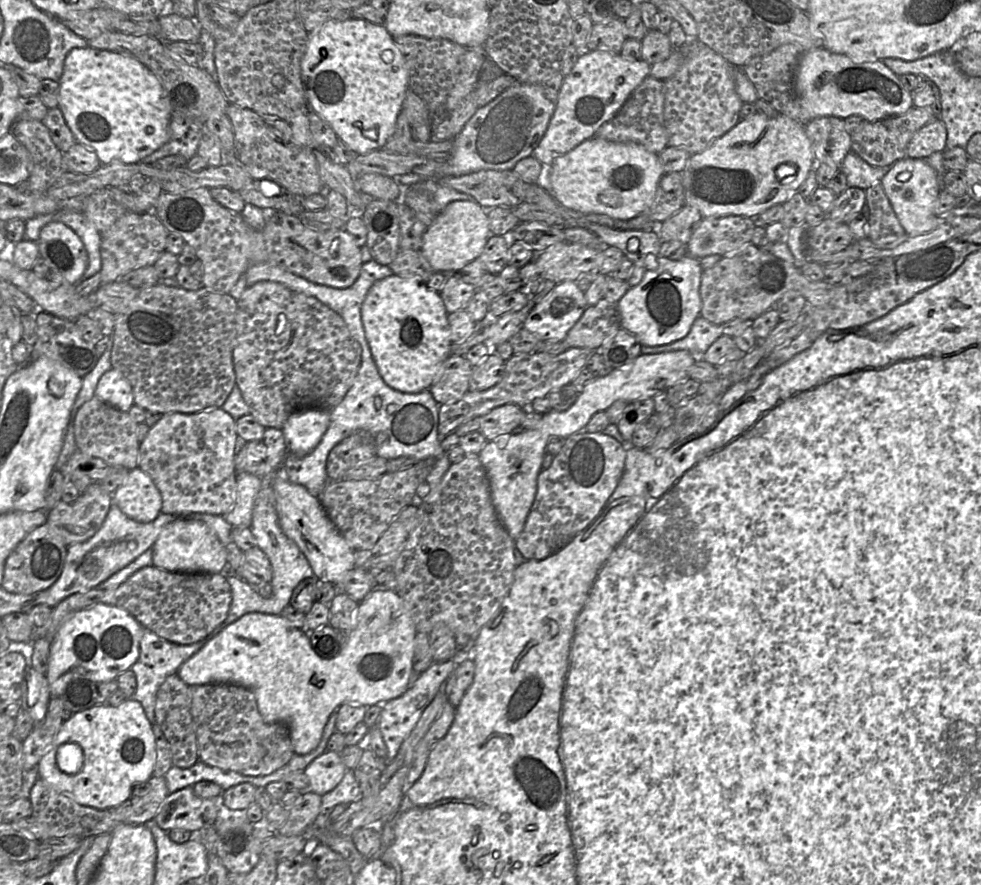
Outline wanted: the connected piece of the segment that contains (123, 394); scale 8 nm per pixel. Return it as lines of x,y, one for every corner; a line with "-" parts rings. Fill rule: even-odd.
113,368
100,377
94,395
122,412
127,412
134,405
131,385
119,371

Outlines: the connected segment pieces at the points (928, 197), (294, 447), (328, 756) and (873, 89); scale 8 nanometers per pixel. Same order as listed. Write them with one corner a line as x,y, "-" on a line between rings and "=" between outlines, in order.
905,157
896,161
882,178
880,185
908,237
921,235
933,228
940,188
936,170
924,159
=
307,408
292,413
282,427
288,453
303,457
320,442
330,423
330,411
=
324,752
304,770
308,778
308,789
320,796
333,790
342,780
347,767
336,752
=
824,48
801,55
795,71
795,89
808,122
823,116
845,119
851,115
877,121
903,115
913,107
912,92
882,60
856,63
846,55

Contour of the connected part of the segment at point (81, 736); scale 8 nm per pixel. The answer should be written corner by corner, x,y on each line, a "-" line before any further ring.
132,699
118,706
99,704
73,713
37,764
39,778
76,803
105,810
134,796
152,776
155,740
142,705

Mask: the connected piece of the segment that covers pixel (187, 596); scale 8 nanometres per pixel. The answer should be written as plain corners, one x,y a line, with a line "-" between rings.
147,566
136,571
115,589
91,589
65,598
52,608
49,619
42,627
34,627
33,639
44,638
51,642
72,614
101,603
126,610
142,627
161,638
189,645
206,637
226,619
231,605
231,588
221,574
184,574

